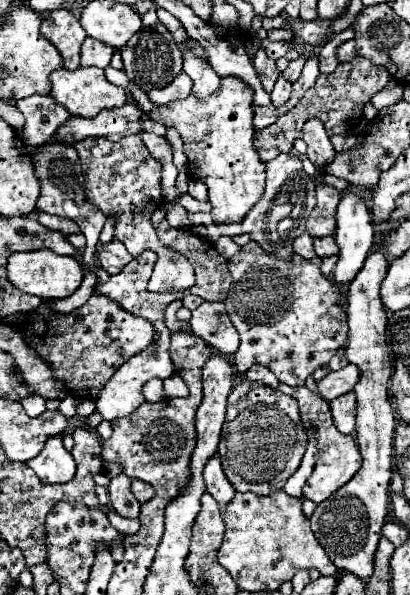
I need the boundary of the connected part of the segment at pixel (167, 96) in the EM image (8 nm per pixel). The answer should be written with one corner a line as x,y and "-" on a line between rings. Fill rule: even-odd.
180,73
170,85
158,89
158,91
150,91
148,99
156,105
166,105
170,101
176,99
186,99
186,95
192,91
192,79
186,73

